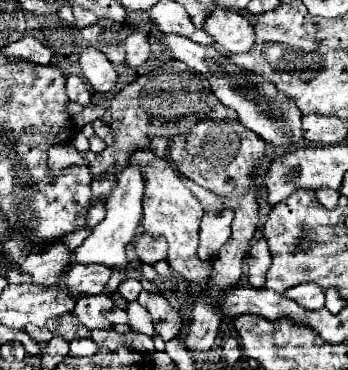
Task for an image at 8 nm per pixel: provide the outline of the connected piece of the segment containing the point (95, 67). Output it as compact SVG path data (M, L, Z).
M87 48L79 58L83 76L89 80L93 90L97 92L109 92L117 82L117 72L113 64L107 60L103 52L97 48Z

